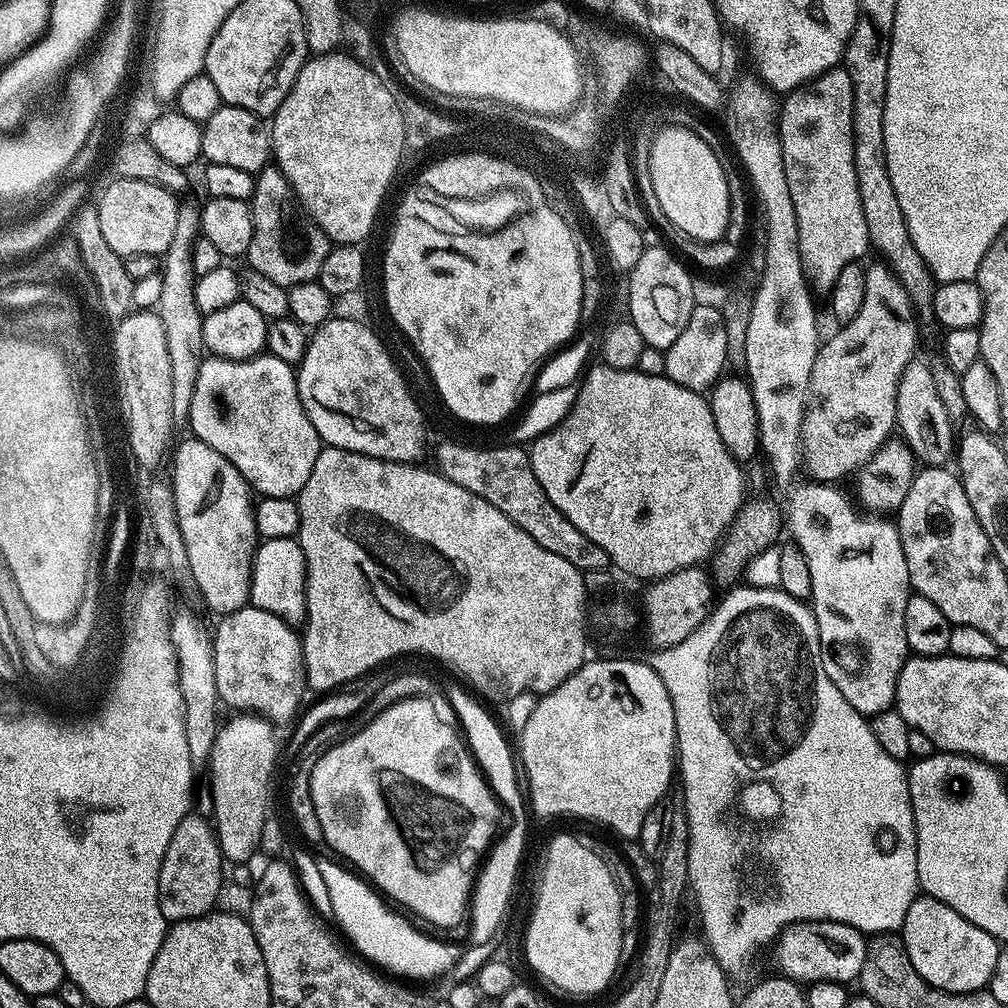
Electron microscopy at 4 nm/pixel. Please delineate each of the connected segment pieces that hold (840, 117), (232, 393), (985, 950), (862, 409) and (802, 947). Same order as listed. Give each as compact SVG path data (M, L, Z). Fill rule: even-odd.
M837 66L787 93L784 105L778 108L780 149L798 218L800 257L817 293L831 293L844 267L863 261L863 256L870 252L866 214L862 214L854 166L853 98L848 69Z
M215 354L207 358L209 360L204 358L199 361L193 398L186 404L193 422L191 435L218 450L218 454L228 459L257 493L260 491L261 497L295 497L302 486L306 486L310 470L314 470L322 441L304 413L293 365L271 354L261 354L250 360L227 360Z
M917 895L910 910L906 910L903 936L904 953L930 986L944 992L979 992L991 985L1001 941L974 926L974 922L966 922L966 918L962 918L958 910L950 910L946 902L938 902L933 896Z
M887 263L868 264L866 274L866 298L862 298L862 310L854 314L850 323L837 327L832 337L821 343L812 367L811 399L816 405L804 414L800 430L801 445L808 447L808 470L821 483L833 483L850 472L868 465L873 454L883 446L896 428L898 406L898 382L906 366L917 355L916 343L920 332L916 329L917 309L906 286L892 272Z
M804 920L801 924L792 924L780 933L775 941L776 964L783 975L807 986L819 980L851 985L859 977L866 962L870 944L865 933L854 926L834 922L833 920Z

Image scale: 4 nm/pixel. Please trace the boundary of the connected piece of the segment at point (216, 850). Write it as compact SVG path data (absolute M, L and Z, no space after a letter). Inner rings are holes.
M186 815L182 822L178 822L178 830L174 830L170 846L166 846L160 871L160 909L169 922L207 916L217 907L216 899L220 896L224 880L226 884L226 861L220 851L220 839L216 837L215 827L196 815Z

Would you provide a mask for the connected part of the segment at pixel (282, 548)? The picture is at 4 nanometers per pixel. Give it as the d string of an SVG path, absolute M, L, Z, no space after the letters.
M287 536L277 540L264 540L252 557L251 607L261 608L270 614L280 616L293 626L303 625L308 615L304 593L305 578L306 562L299 539Z

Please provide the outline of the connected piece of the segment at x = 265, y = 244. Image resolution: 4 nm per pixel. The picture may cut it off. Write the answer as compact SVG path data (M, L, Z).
M269 166L259 172L250 203L254 218L254 238L246 253L246 260L252 263L249 265L287 289L307 280L316 280L322 270L322 262L326 262L326 254L334 244L308 215L292 184L279 167Z

